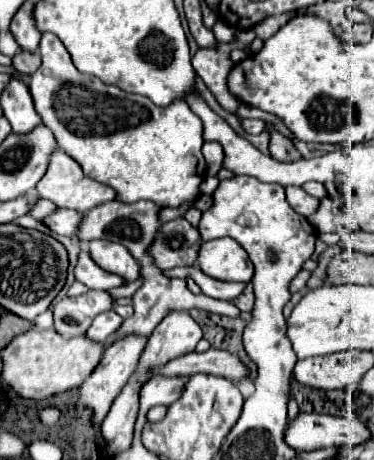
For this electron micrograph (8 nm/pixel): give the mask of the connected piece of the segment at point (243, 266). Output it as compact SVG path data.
M231 237L205 241L199 249L199 267L221 281L249 283L253 277L253 263L247 251Z

